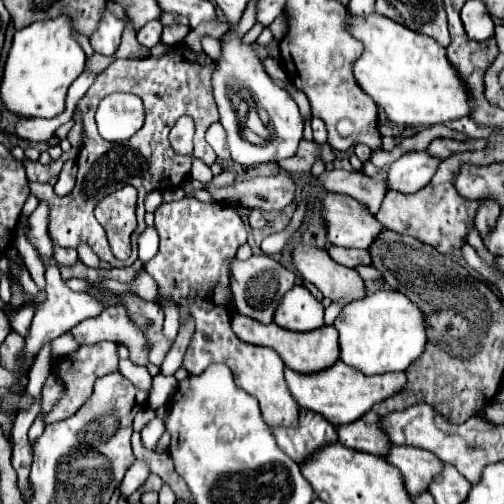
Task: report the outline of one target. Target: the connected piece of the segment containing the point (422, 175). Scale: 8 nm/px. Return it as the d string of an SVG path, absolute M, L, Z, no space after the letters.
M427 151L407 153L389 167L387 185L399 193L415 193L429 183L437 165L439 159L431 157Z

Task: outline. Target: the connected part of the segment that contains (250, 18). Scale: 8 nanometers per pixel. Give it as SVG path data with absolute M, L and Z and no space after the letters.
M247 5L245 13L243 13L241 21L239 21L239 25L235 27L235 35L245 35L253 25L255 25L255 7Z

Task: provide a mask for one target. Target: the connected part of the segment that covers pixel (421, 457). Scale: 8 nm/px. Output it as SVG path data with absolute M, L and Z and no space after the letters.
M391 445L383 459L401 471L401 479L409 495L419 495L419 491L427 491L431 479L443 467L431 451L409 445Z

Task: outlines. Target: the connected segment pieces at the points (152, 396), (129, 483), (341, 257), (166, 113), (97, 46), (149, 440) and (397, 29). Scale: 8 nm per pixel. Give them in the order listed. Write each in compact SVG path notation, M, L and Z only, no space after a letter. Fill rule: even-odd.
M155 375L153 381L151 381L151 391L149 391L149 407L153 411L157 411L159 407L167 405L167 401L171 399L171 395L175 393L177 389L177 379L171 375L171 377L165 377L165 375Z
M135 461L125 475L125 481L119 487L119 497L129 497L131 493L135 493L137 487L147 479L147 475L149 475L147 465L141 463L141 461Z
M329 247L327 249L331 259L345 265L345 267L357 267L357 265L371 265L371 257L367 249L343 249L343 247Z
M177 45L177 47L173 47L167 55L163 55L163 57L159 57L159 59L155 59L155 57L147 57L147 59L115 59L103 73L99 73L99 77L97 77L97 81L93 83L93 87L85 93L85 97L77 103L77 109L81 111L81 119L83 119L83 125L85 125L85 133L83 133L83 145L81 145L81 151L79 151L79 155L77 155L77 167L79 167L79 173L77 173L77 183L75 183L75 187L73 187L73 191L69 193L69 195L65 195L64 197L58 197L52 186L50 184L42 184L37 182L29 182L30 191L33 191L39 199L47 199L49 201L49 205L51 205L51 211L49 211L49 235L51 235L51 239L57 243L57 245L61 245L61 247L73 247L73 249L77 249L77 245L79 243L89 243L91 247L93 247L93 251L99 255L99 259L101 261L107 261L111 267L123 267L123 265L133 265L135 261L138 259L138 245L137 239L139 238L139 233L145 229L145 221L143 221L143 215L145 215L145 207L143 207L143 197L145 197L145 193L149 193L149 191L153 191L153 189L169 189L169 187L179 187L181 185L181 181L185 181L185 175L189 175L189 169L191 169L191 161L193 161L193 157L191 155L195 155L195 157L199 157L201 161L205 161L207 165L211 165L213 161L215 161L215 151L207 145L207 141L205 141L205 131L209 129L209 125L211 123L219 121L219 113L217 113L217 105L215 105L215 99L213 99L213 87L211 87L211 75L213 75L213 71L215 71L215 63L213 63L213 59L209 59L205 53L193 53L189 47L185 47L185 45ZM115 91L123 91L123 93L135 93L137 97L141 97L141 101L143 101L143 105L145 105L145 125L141 127L141 131L135 135L135 137L131 137L129 141L125 141L125 143L121 143L121 145L111 145L111 143L107 143L105 139L101 139L101 135L97 133L97 125L95 125L95 111L97 111L97 105L99 105L99 101L103 99L103 97L107 97L109 93L115 93ZM181 115L188 115L192 117L195 122L195 135L194 135L194 152L191 155L179 155L179 153L175 153L173 149L171 149L171 145L169 145L169 139L167 139L167 135L169 135L169 131L171 131L171 127L175 125L175 121L181 117ZM123 185L133 185L137 190L137 204L136 204L136 217L137 217L137 228L134 231L131 239L132 253L131 257L129 257L129 261L117 261L117 259L113 259L113 253L111 253L111 249L109 249L109 243L107 243L107 235L105 235L105 229L101 227L101 223L95 219L95 215L93 215L93 209L95 209L95 205L99 203L99 199L101 197L105 197L105 195L109 195L111 191L115 191L115 189L119 189L119 187L123 187Z
M105 9L103 15L101 15L97 31L89 39L91 47L95 49L95 53L113 55L117 51L119 43L121 43L121 31L123 31L123 23L113 13L109 13Z
M155 417L153 421L149 421L149 423L143 427L143 431L141 431L141 441L143 441L143 445L145 445L147 449L155 451L155 449L157 449L157 443L159 443L159 439L161 439L163 433L165 433L163 419L161 419L161 417Z
M375 13L367 15L365 19L351 17L349 29L365 45L363 55L357 59L357 63L353 67L353 75L359 81L359 85L363 87L363 91L367 95L371 95L371 99L387 113L387 117L393 123L429 127L435 123L457 121L461 117L471 115L473 107L471 107L471 97L467 93L467 85L463 83L463 77L459 75L459 71L449 63L447 51L439 43L435 43L435 39L409 31L407 27L393 23L391 19L387 19L383 15L375 15Z

